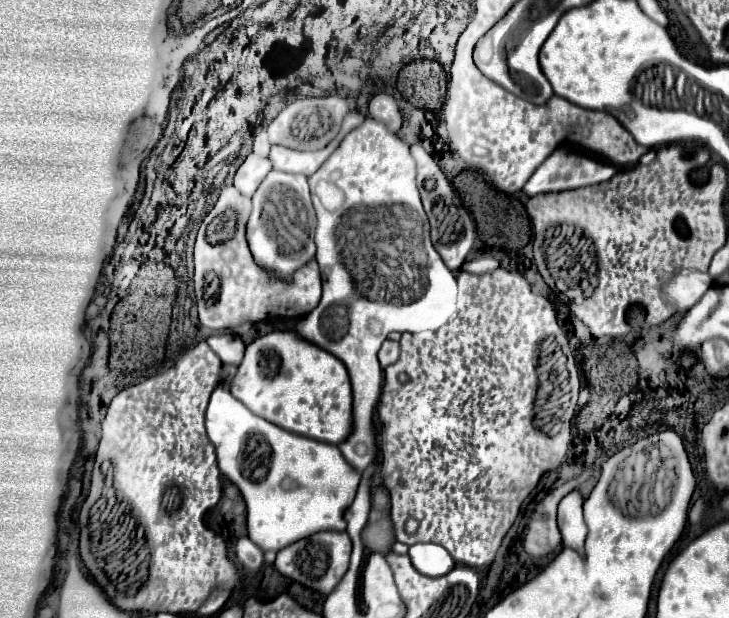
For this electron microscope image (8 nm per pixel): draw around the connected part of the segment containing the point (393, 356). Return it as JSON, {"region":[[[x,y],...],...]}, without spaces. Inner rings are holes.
{"region":[[[385,341],[379,349],[379,363],[381,363],[381,369],[385,369],[387,365],[395,363],[399,359],[399,343],[397,341]]]}

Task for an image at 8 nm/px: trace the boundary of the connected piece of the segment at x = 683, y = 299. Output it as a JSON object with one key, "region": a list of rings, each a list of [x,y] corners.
{"region":[[[685,269],[663,287],[663,295],[671,305],[677,307],[677,313],[683,313],[691,309],[711,285],[713,279],[709,273]]]}

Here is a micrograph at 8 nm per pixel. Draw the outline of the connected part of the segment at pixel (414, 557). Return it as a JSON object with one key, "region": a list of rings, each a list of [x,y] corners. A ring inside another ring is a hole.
{"region":[[[417,543],[409,547],[407,555],[413,567],[427,577],[447,575],[455,567],[455,561],[449,555],[449,551],[437,543]]]}

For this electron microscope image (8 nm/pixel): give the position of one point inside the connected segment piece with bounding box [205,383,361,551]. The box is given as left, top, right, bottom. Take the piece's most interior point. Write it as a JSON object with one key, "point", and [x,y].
{"point":[293,487]}

